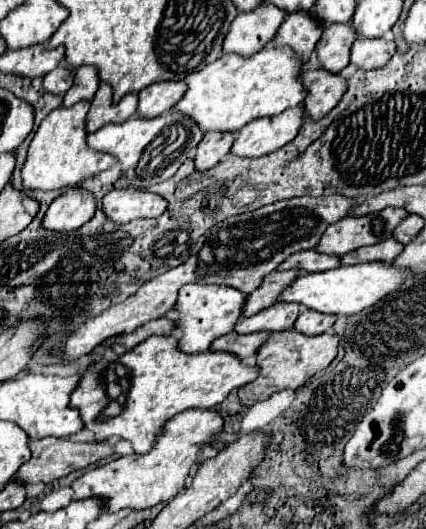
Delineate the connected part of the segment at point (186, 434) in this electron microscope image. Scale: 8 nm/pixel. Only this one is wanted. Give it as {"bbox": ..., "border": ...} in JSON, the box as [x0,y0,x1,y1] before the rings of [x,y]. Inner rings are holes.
{"bbox":[72,408,224,512],"border":[[[194,408],[194,410],[184,410],[176,414],[166,426],[164,434],[158,438],[156,446],[148,454],[128,454],[122,458],[116,458],[100,468],[88,470],[84,476],[72,482],[74,490],[74,500],[90,498],[90,496],[100,496],[106,498],[108,512],[120,510],[120,508],[150,508],[160,502],[168,502],[178,494],[178,488],[184,486],[186,478],[190,476],[192,466],[198,460],[200,450],[210,444],[216,434],[224,430],[224,416],[210,408]]]}

